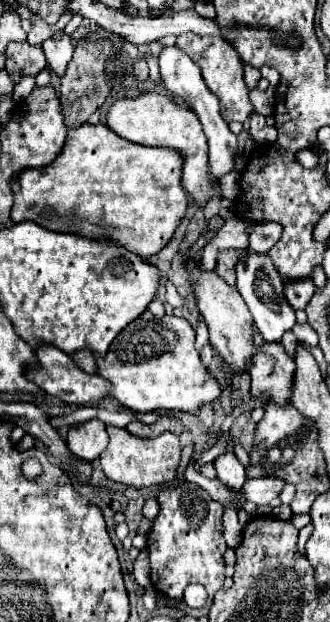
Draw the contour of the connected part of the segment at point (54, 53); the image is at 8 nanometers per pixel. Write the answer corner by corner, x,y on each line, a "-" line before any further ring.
59,31
55,33
51,39
47,39
43,45
43,51
45,51
45,59
47,59
47,67
57,75
57,77
63,77
65,75
65,69
73,57
73,45
71,45
71,39

